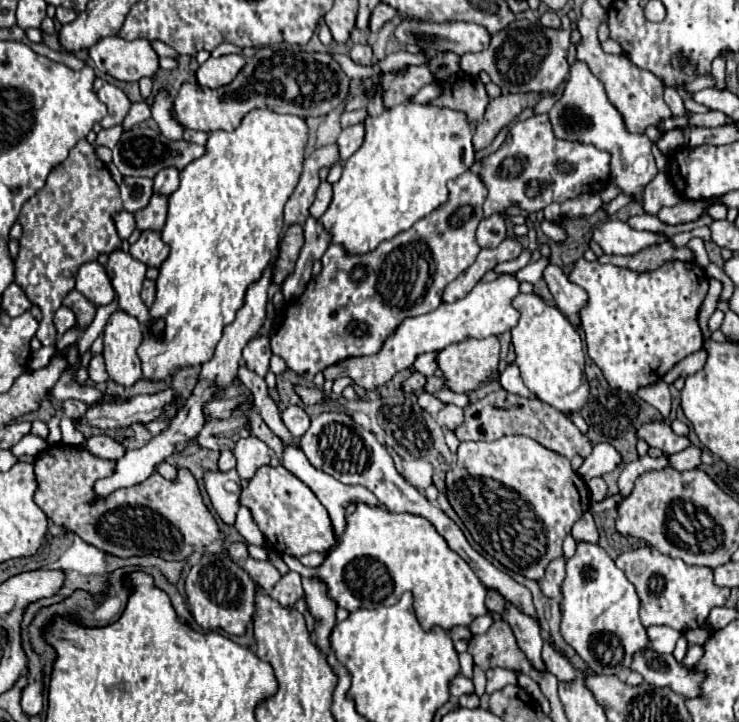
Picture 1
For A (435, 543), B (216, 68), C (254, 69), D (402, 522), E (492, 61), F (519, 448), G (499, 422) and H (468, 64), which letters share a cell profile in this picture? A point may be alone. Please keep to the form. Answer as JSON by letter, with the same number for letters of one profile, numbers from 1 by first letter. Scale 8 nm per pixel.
{"A":1,"B":2,"C":3,"D":1,"E":4,"F":5,"G":6,"H":4}

